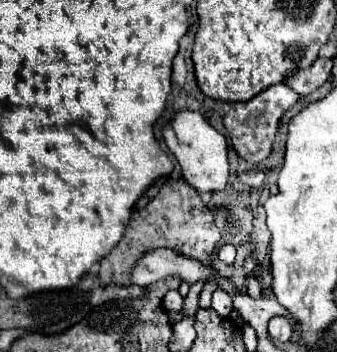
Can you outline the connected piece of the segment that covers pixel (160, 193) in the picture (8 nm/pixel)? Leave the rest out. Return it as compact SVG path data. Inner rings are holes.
M163 176L137 200L125 238L117 244L117 250L113 250L113 254L109 254L109 258L101 262L101 270L97 276L105 286L109 284L129 286L131 270L143 254L163 246L177 250L187 258L205 262L213 256L219 240L221 232L215 226L213 212L201 202L197 190L193 190L183 178L173 180L169 176Z

